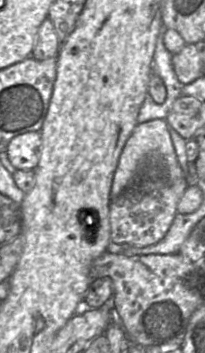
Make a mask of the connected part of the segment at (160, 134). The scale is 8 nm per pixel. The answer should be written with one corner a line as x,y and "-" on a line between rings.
154,119
135,126
119,157
111,187
111,200
131,190
146,170
155,170
156,174
168,180
178,180
183,177
183,170
170,138
169,126
164,119

